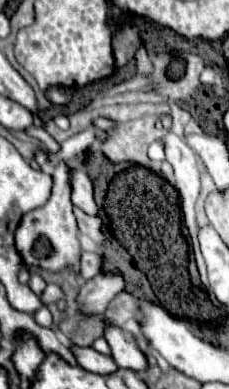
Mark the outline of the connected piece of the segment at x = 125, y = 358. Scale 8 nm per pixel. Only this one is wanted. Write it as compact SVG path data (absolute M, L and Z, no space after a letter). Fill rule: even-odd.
M107 325L105 339L113 351L113 359L117 367L133 369L137 373L143 373L147 369L147 357L143 347L137 345L135 337L129 331L123 331L115 325Z

